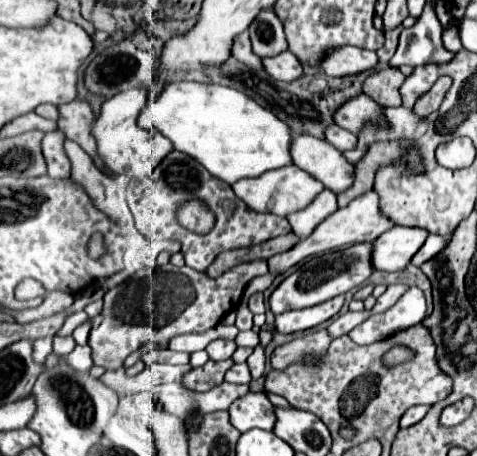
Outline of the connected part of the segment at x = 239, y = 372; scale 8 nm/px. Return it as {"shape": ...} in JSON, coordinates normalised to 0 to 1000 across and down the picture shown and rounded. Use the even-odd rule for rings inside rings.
{"shape":[[[488,798],[476,820],[472,820],[472,838],[488,838],[488,842],[522,842],[526,838],[526,816],[518,798]]]}

